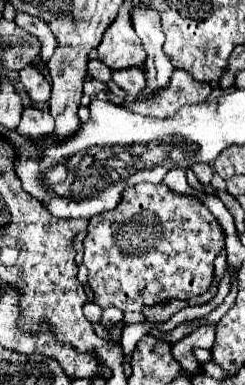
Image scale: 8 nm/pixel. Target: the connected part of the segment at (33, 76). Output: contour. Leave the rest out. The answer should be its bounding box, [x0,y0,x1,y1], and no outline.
[20,65,50,103]

